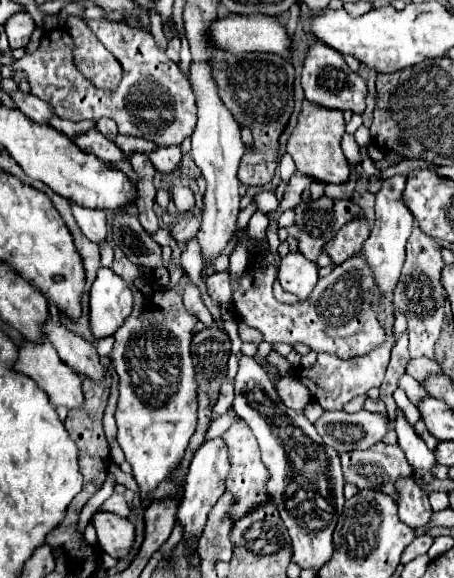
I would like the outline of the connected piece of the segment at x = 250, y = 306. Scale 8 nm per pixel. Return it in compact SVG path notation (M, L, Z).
M268 244L264 246L258 260L244 272L234 286L234 308L240 320L248 326L260 330L264 340L270 344L306 344L314 352L328 352L336 358L348 360L358 358L374 348L382 346L386 340L386 330L378 320L378 286L364 254L354 254L346 262L338 264L332 274L318 280L318 306L312 300L298 304L280 304L273 296L273 283L277 279L274 258L268 254Z

